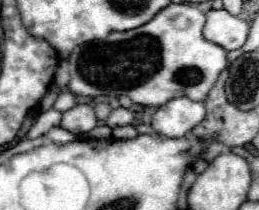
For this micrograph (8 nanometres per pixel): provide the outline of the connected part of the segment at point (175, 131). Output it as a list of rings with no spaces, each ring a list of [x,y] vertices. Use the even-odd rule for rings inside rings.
[[[186,96],[172,98],[164,106],[156,108],[152,116],[152,128],[166,138],[182,138],[204,120],[204,114],[206,108],[202,102],[190,100]]]

